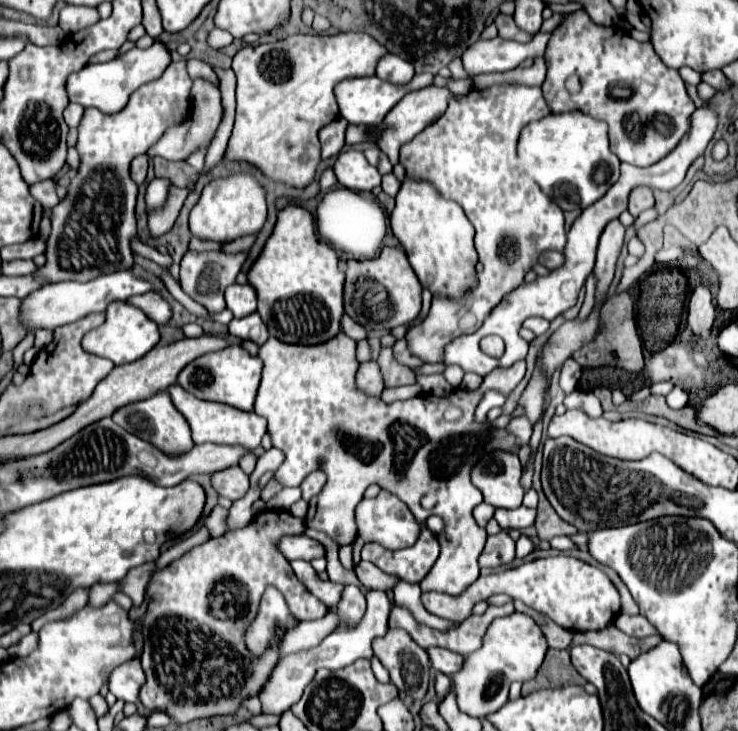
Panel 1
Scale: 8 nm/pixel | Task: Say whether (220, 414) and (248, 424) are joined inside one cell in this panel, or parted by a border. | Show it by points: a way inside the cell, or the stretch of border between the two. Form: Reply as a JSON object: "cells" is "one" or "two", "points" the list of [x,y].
{"cells":"one","points":[[231,423]]}

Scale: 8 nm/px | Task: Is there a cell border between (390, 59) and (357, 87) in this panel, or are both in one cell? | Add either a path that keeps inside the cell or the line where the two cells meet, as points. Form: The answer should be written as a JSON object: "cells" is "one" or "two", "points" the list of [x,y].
{"cells":"two","points":[[376,75],[381,80],[390,82],[391,84],[405,85],[406,83],[411,82],[416,73]]}

